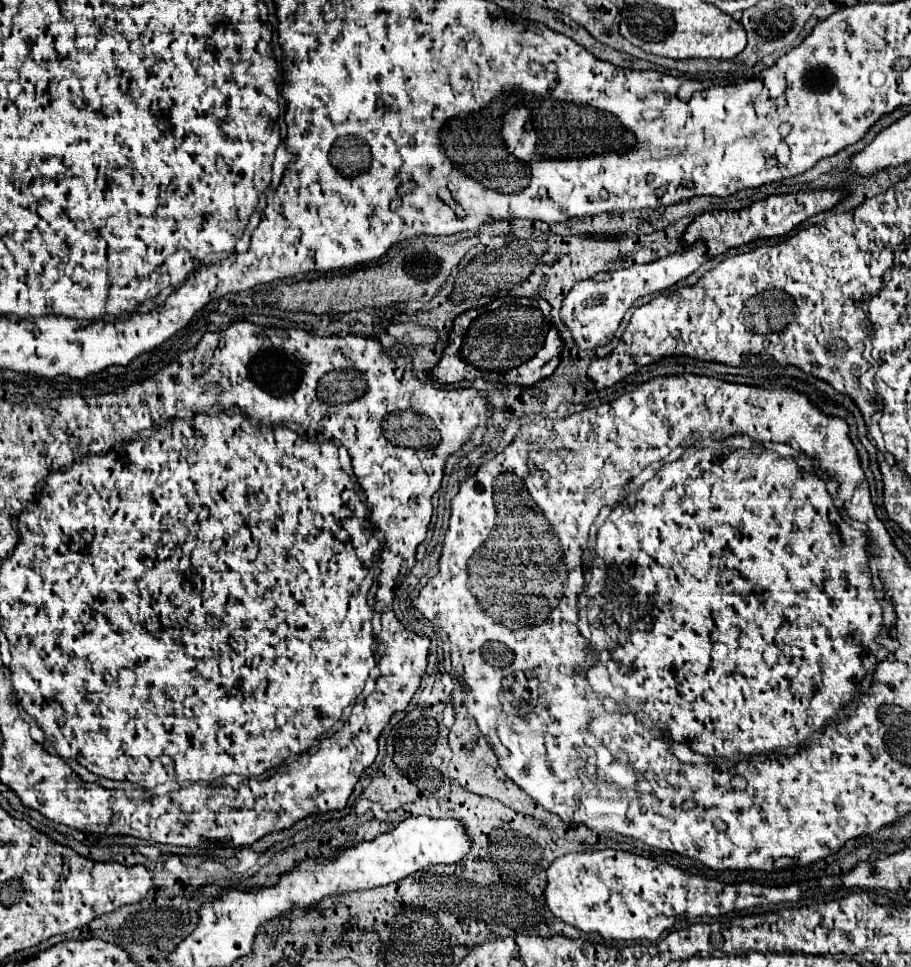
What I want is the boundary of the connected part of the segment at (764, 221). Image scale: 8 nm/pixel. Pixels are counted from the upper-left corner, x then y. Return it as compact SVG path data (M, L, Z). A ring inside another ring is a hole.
M807 190L807 192L797 192L797 194L783 194L783 196L769 196L761 202L751 204L749 208L743 210L711 210L703 212L697 216L691 226L683 232L681 236L681 248L685 244L695 244L697 240L705 240L709 244L709 256L707 260L723 254L729 248L749 244L761 238L773 238L773 236L783 236L791 232L797 224L807 220L813 214L819 214L823 210L829 210L841 200L839 192L833 190Z

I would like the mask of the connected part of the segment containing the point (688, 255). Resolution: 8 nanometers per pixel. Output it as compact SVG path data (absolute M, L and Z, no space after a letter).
M697 242L695 246L669 254L667 258L661 258L651 264L631 266L627 270L603 272L589 280L579 280L571 288L571 292L565 296L559 318L571 332L573 342L579 350L595 350L599 346L607 346L611 342L611 338L615 336L621 318L625 316L625 312L631 308L631 304L637 298L671 288L679 280L693 274L703 262L705 262L705 246L703 246L703 242Z

